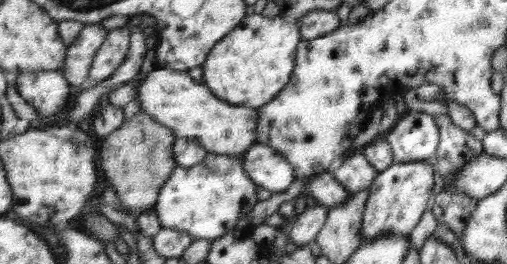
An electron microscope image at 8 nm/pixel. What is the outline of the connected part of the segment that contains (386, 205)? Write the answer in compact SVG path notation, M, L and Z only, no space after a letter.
M425 160L411 162L395 162L376 175L372 185L368 187L369 201L365 205L364 229L362 229L362 245L366 241L382 237L409 235L420 222L426 211L428 197L434 187L435 165Z

